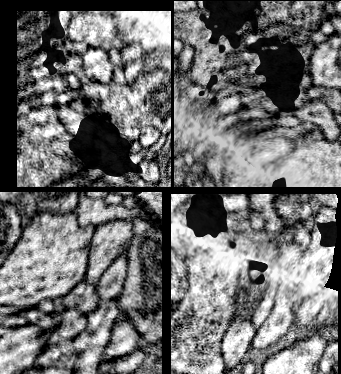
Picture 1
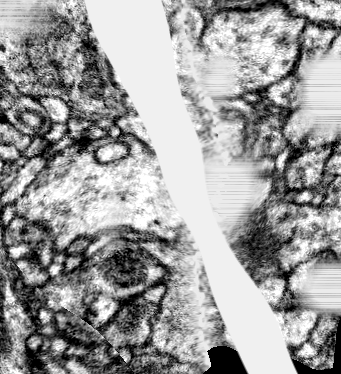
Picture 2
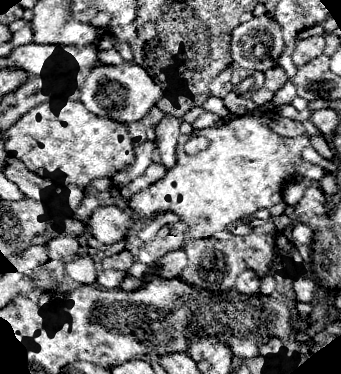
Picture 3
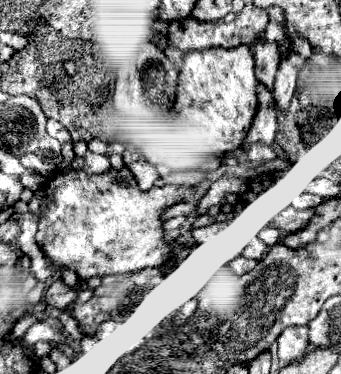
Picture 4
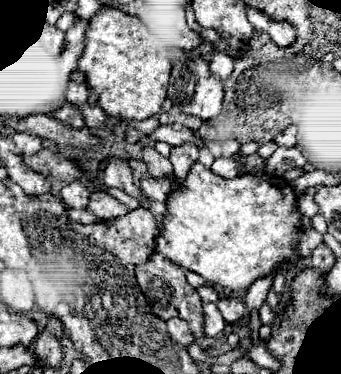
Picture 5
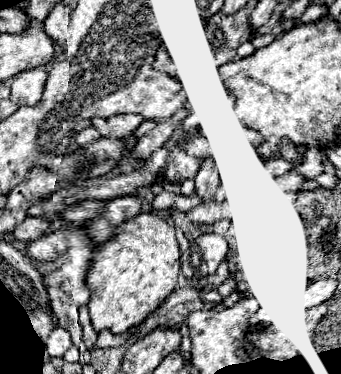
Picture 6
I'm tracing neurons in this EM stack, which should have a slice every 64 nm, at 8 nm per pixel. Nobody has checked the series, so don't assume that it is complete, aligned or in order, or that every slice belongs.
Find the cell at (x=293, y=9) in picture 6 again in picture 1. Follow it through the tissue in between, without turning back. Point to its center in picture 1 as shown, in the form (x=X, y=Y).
(x=98, y=66)

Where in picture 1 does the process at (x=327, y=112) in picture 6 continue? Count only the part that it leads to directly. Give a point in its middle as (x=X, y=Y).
(x=327, y=181)

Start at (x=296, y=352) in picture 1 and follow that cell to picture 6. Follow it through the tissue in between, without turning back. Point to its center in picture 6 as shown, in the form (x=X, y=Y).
(x=14, y=53)

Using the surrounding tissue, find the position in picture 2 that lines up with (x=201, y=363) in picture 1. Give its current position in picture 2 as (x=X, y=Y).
(x=181, y=335)

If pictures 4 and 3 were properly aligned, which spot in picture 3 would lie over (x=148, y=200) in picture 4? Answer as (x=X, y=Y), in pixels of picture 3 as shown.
(x=184, y=175)

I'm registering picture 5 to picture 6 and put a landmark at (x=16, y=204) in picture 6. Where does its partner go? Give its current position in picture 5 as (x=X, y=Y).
(x=18, y=168)

